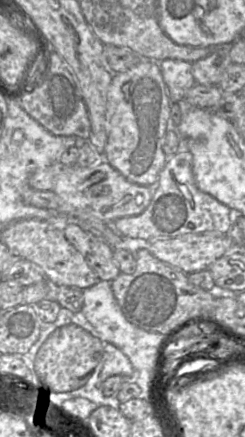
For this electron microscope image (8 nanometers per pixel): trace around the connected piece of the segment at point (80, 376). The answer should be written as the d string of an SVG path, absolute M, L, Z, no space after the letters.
M76 325L56 329L39 348L33 370L49 390L68 392L83 387L99 365L104 345L108 342Z

